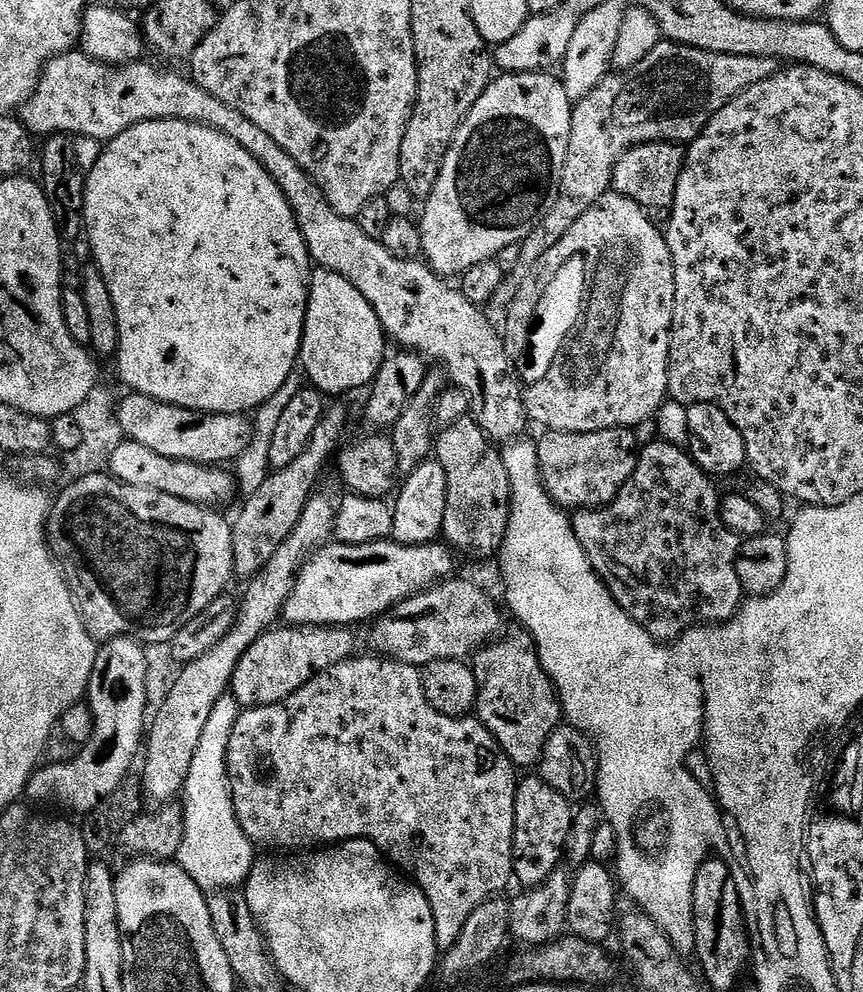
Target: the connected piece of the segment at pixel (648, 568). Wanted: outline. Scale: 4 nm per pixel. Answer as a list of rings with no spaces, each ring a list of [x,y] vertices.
[[[655,442],[639,449],[636,457],[636,468],[632,477],[622,486],[622,490],[603,508],[580,510],[575,513],[571,526],[576,531],[576,541],[582,546],[592,563],[592,569],[600,575],[600,580],[607,586],[610,595],[616,599],[618,606],[634,622],[638,622],[657,642],[675,642],[691,631],[692,628],[701,626],[715,626],[725,624],[727,620],[740,608],[746,593],[744,587],[738,582],[738,570],[736,569],[736,554],[740,550],[741,541],[734,533],[729,532],[723,526],[717,527],[718,520],[718,495],[712,489],[713,481],[709,479],[703,470],[693,462],[683,447],[675,448],[672,444]]]

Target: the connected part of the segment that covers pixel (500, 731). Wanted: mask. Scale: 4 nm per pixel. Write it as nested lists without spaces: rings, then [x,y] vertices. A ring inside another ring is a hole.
[[[512,640],[506,641],[505,644],[500,643],[489,643],[475,657],[476,684],[480,688],[476,695],[475,711],[478,713],[480,723],[485,724],[492,731],[492,737],[500,743],[501,750],[512,759],[513,765],[523,770],[531,764],[532,767],[539,765],[540,753],[544,751],[550,734],[561,727],[562,709],[560,698],[556,695],[556,687],[552,685],[552,679],[541,670],[540,657],[535,651],[531,647],[523,648]]]

